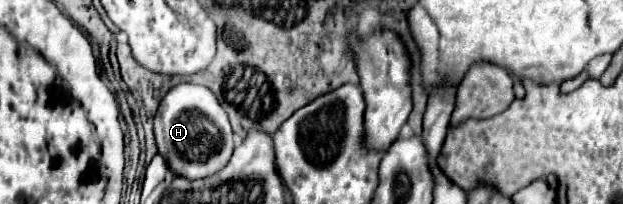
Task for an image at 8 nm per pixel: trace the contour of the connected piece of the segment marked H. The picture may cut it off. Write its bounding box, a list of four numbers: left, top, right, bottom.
[155,84,233,180]

